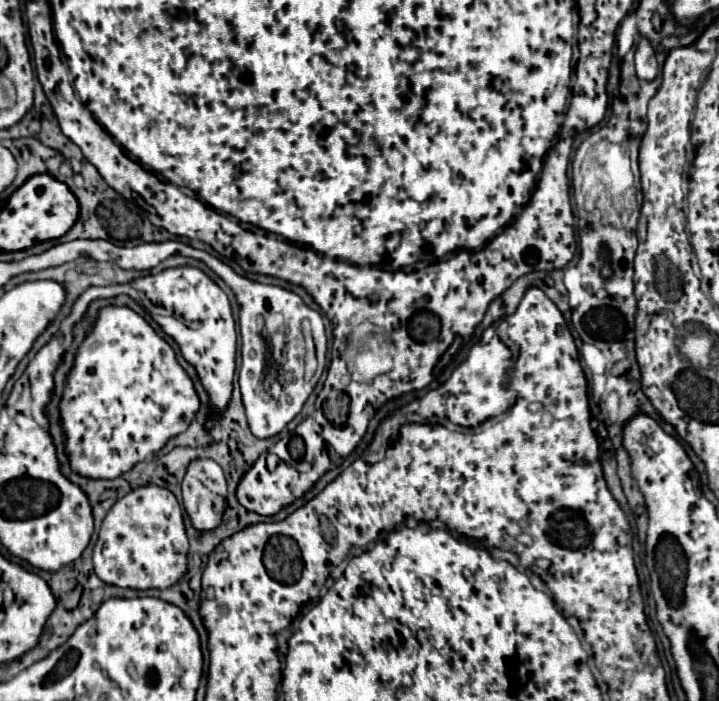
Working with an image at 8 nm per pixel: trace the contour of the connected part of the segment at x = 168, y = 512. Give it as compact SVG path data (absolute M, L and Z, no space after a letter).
M149 484L139 486L113 504L93 549L94 572L107 584L121 588L159 588L173 586L187 570L189 540L177 498L167 488Z

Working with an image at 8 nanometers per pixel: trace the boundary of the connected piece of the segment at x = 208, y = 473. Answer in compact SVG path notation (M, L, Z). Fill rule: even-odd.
M197 458L187 466L181 482L183 506L197 530L213 530L225 510L227 482L221 466L211 458Z

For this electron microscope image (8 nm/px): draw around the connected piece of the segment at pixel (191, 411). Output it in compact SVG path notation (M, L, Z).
M105 306L97 314L93 330L81 342L75 364L67 374L67 386L59 404L61 428L65 434L65 452L71 470L85 478L109 480L129 472L149 454L159 452L171 436L187 430L201 406L193 380L177 362L173 348L155 332L155 328L127 306Z

